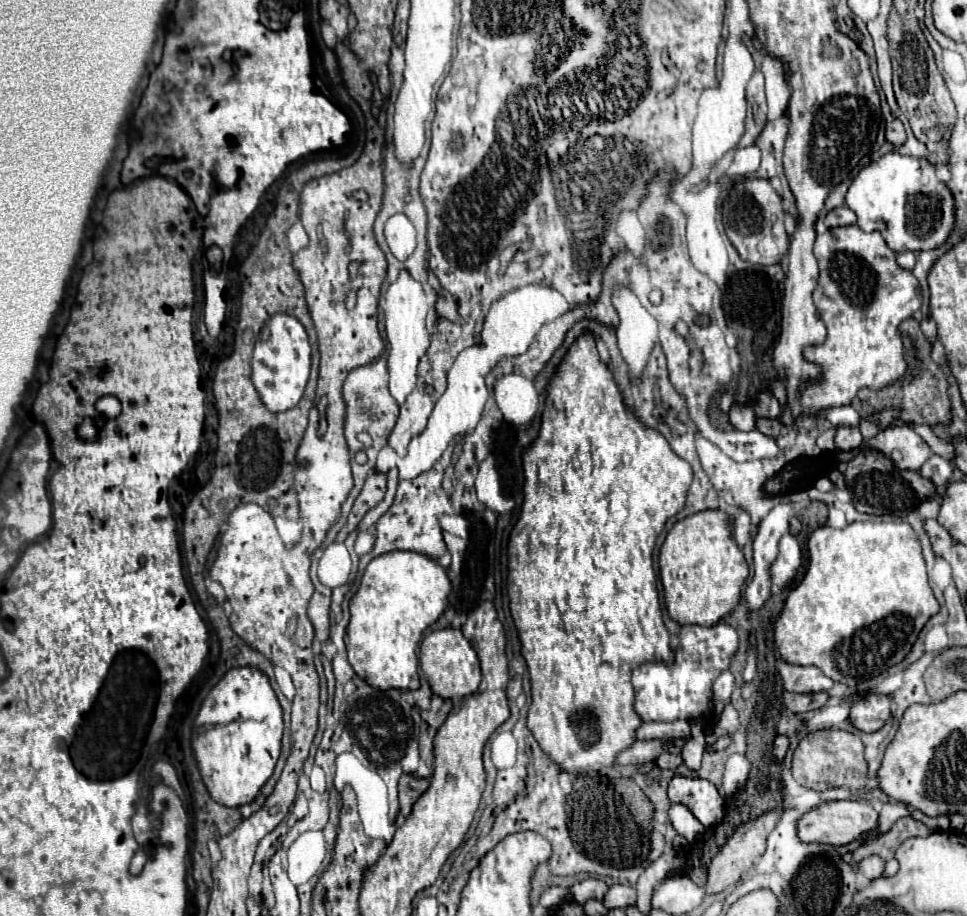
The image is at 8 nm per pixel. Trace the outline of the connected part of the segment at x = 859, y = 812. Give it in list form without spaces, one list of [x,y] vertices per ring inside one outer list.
[[[835,800],[835,802],[825,802],[811,812],[807,812],[799,820],[799,838],[803,842],[823,842],[823,844],[849,844],[855,842],[861,834],[867,834],[875,830],[879,822],[879,812],[873,808],[871,802],[863,800]]]

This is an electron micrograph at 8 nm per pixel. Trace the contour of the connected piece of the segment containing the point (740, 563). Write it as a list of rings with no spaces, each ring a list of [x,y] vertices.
[[[705,510],[703,514],[679,520],[667,534],[659,552],[659,574],[665,592],[665,606],[677,624],[713,626],[731,612],[741,594],[741,586],[749,576],[749,566],[741,548],[731,540],[729,516],[721,510]]]

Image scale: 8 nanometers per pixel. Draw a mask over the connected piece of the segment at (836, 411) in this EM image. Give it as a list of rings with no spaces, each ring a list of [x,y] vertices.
[[[841,406],[841,408],[823,408],[819,414],[819,418],[829,420],[833,426],[857,426],[859,422],[859,414],[857,410],[853,410],[851,406]]]

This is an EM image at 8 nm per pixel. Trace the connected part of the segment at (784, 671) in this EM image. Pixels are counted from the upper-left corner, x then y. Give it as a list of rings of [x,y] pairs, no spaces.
[[[777,658],[777,670],[781,674],[787,692],[799,692],[799,694],[821,692],[821,690],[829,692],[831,686],[835,684],[817,666],[795,666]]]

